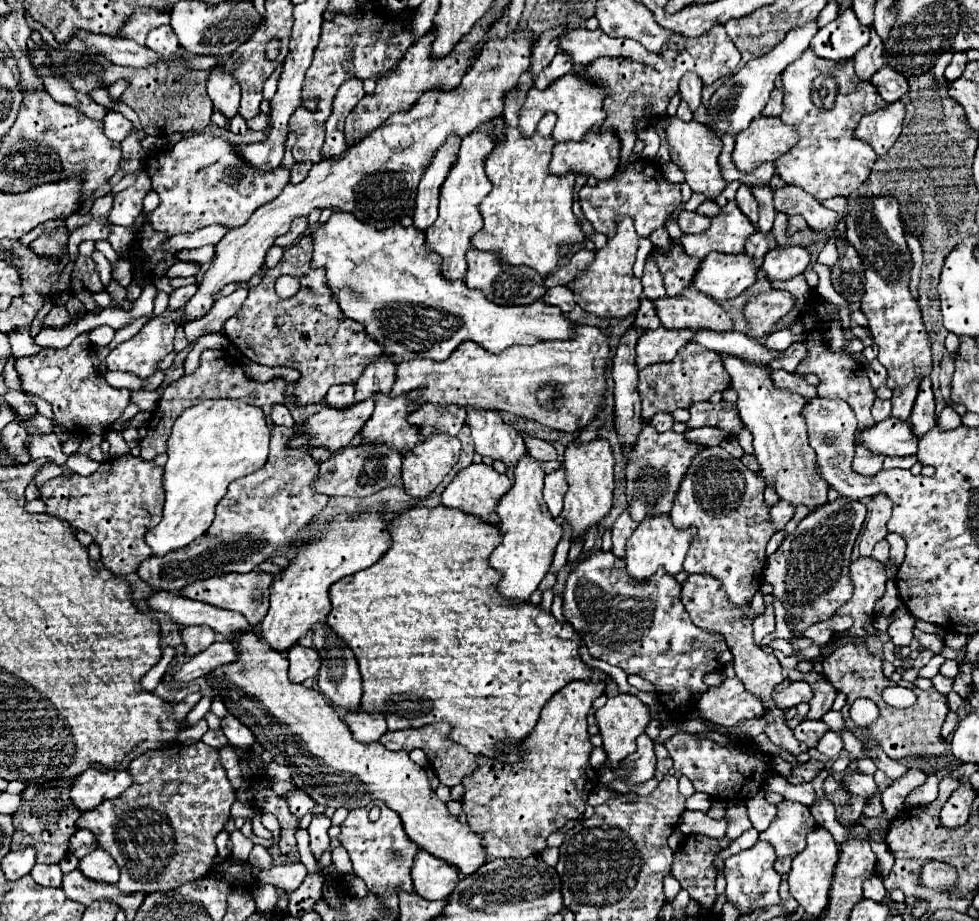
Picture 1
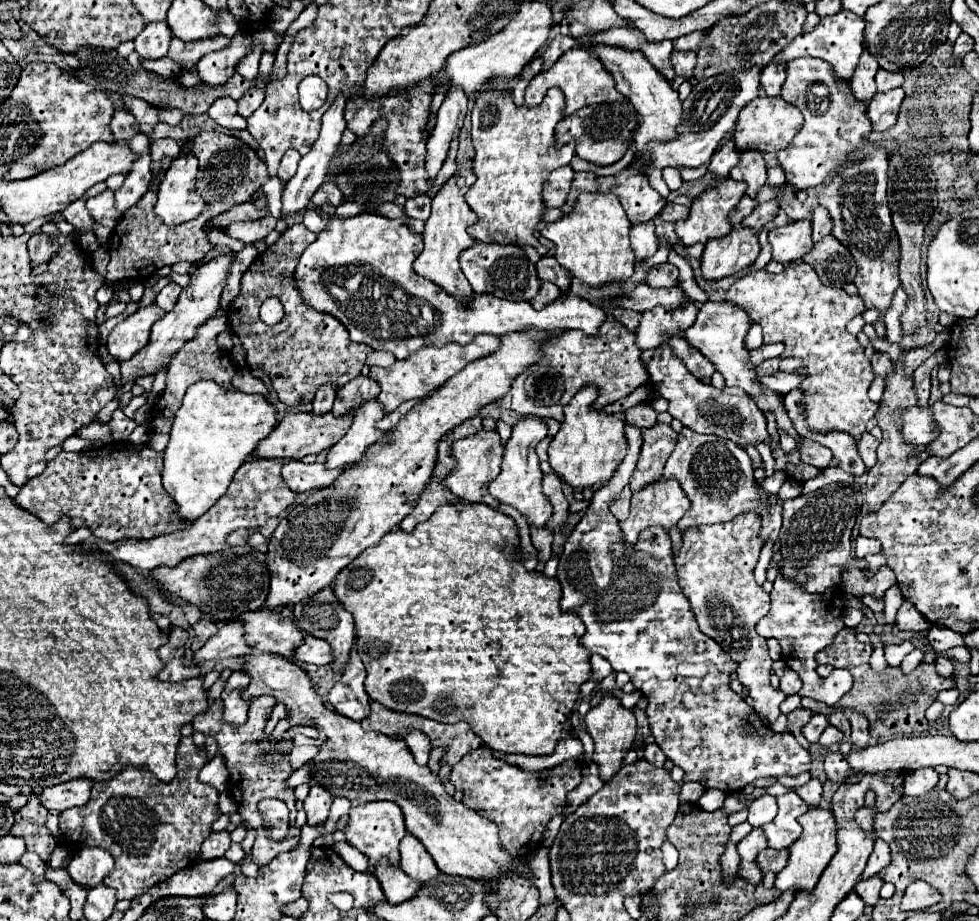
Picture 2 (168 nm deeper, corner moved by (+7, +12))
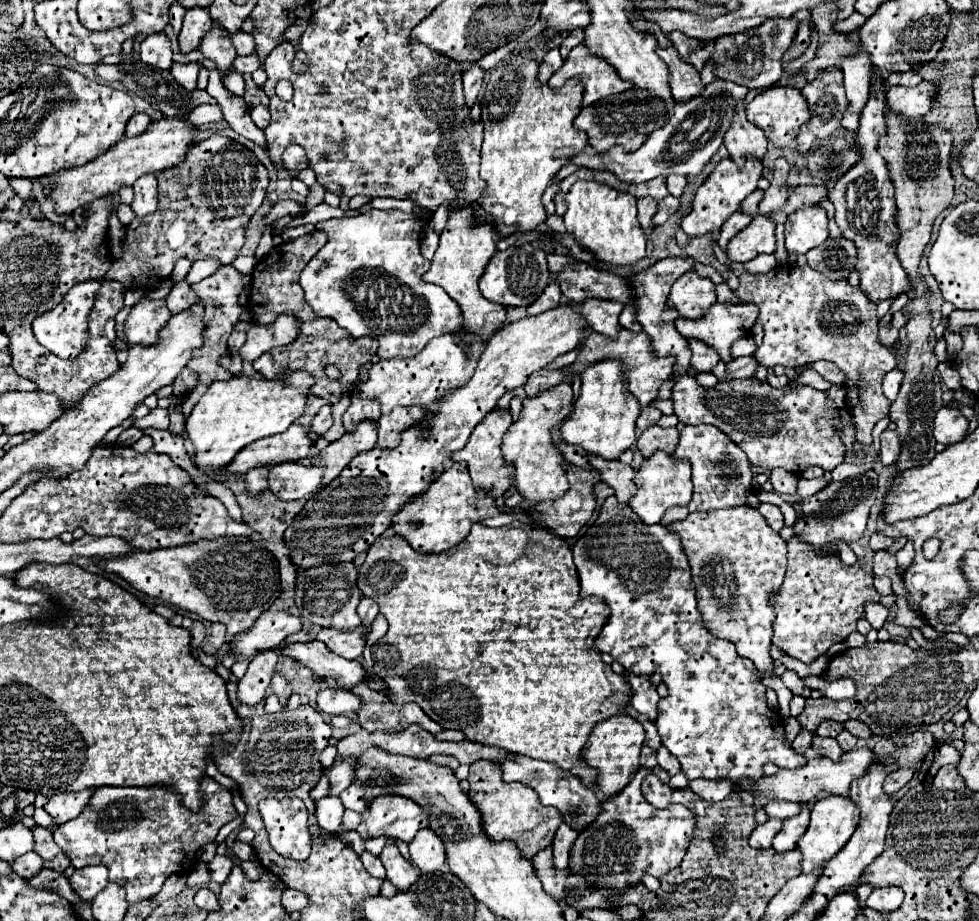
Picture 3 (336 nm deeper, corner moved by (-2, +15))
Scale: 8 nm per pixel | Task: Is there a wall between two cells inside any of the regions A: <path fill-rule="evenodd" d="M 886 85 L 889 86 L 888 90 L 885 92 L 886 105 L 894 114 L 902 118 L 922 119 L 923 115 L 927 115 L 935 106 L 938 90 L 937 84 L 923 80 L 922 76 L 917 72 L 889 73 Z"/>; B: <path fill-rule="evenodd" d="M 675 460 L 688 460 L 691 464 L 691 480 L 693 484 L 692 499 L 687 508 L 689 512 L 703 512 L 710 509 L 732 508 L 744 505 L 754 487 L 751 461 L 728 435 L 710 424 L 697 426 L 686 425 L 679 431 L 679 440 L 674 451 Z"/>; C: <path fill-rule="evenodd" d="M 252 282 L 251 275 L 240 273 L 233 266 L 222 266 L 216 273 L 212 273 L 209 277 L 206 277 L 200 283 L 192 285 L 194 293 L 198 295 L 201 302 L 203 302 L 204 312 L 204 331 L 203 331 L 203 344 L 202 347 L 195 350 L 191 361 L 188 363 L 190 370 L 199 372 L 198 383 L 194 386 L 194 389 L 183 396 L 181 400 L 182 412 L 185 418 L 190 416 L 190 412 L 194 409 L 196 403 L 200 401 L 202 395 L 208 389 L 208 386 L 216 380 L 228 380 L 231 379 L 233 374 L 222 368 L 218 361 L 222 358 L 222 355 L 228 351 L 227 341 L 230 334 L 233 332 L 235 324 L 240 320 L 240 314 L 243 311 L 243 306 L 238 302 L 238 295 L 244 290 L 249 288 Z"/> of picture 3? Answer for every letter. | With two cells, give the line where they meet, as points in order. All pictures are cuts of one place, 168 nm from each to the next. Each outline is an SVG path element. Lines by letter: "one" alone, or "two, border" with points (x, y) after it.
A: two, border (923, 80), (913, 86), (889, 86)
B: one
C: one

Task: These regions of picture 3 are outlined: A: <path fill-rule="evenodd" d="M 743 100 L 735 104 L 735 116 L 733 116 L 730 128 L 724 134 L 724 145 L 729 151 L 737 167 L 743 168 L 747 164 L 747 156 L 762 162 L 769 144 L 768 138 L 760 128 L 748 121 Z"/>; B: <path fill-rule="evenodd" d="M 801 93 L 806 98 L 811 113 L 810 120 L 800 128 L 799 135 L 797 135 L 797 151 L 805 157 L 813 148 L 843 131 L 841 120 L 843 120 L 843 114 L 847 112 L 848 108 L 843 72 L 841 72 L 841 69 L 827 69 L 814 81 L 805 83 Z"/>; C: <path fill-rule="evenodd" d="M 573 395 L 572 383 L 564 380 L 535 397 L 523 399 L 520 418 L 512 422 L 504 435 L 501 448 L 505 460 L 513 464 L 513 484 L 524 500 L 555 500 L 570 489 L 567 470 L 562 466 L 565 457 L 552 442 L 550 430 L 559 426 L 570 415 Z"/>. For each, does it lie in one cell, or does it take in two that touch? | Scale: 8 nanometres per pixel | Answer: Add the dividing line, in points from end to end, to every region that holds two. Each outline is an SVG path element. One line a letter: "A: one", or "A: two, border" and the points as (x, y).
A: one
B: one
C: one

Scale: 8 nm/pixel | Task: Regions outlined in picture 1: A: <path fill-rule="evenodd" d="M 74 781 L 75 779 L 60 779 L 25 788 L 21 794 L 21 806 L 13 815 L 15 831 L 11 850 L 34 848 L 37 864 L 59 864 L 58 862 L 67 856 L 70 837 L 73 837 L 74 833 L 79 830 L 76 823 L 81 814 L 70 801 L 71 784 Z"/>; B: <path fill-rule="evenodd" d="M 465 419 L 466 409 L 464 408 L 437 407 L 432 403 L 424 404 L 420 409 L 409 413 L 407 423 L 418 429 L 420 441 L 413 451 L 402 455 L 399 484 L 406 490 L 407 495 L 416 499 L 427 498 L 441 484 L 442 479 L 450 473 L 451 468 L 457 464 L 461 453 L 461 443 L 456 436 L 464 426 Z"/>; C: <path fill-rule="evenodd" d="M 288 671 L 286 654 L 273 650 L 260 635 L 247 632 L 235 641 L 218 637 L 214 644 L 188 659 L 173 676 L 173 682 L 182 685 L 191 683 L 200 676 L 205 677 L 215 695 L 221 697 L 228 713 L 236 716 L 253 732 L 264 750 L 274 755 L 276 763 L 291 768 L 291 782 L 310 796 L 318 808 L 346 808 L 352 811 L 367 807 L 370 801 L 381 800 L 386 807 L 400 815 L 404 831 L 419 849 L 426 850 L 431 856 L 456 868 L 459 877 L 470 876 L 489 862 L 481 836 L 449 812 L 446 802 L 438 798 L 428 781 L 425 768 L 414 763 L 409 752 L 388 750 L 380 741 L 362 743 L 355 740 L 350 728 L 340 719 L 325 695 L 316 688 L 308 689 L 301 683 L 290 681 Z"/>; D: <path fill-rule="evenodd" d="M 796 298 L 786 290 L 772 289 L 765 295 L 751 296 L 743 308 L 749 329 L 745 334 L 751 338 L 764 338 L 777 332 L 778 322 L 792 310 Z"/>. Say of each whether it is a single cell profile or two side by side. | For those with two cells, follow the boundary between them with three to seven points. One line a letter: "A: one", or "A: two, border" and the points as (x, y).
A: one
B: two, border (455, 437), (443, 432), (435, 432), (420, 441)
C: two, border (233, 641), (237, 652), (236, 658), (230, 663), (216, 667), (204, 676)
D: one

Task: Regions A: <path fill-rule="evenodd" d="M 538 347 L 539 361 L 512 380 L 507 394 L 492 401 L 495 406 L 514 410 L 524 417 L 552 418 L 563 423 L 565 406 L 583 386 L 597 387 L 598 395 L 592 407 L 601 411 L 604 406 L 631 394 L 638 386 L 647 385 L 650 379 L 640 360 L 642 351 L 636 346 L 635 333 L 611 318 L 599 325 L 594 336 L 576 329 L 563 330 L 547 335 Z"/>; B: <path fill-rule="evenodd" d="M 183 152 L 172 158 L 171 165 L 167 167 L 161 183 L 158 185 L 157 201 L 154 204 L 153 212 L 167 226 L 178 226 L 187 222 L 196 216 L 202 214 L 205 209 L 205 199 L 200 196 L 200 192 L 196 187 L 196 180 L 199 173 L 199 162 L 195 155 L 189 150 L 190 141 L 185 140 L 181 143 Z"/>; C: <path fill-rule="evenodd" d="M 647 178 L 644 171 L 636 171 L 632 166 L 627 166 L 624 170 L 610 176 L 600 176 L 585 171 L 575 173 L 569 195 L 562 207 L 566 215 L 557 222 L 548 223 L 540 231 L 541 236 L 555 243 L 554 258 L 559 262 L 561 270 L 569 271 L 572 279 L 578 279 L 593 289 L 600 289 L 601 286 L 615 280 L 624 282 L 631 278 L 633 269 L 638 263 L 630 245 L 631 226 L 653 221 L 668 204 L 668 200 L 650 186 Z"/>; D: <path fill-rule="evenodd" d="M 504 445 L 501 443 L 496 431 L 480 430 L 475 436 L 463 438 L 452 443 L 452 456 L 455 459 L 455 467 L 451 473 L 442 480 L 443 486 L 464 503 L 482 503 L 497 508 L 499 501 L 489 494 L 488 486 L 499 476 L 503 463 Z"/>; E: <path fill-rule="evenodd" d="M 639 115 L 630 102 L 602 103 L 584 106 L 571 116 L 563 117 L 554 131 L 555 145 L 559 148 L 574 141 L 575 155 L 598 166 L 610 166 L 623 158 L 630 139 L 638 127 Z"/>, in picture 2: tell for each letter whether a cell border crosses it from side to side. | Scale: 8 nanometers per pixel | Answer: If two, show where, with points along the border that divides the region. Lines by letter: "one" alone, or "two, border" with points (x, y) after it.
A: one
B: one
C: two, border (566, 213), (574, 208), (577, 197), (581, 193), (610, 192), (622, 206), (631, 225)
D: one
E: one

